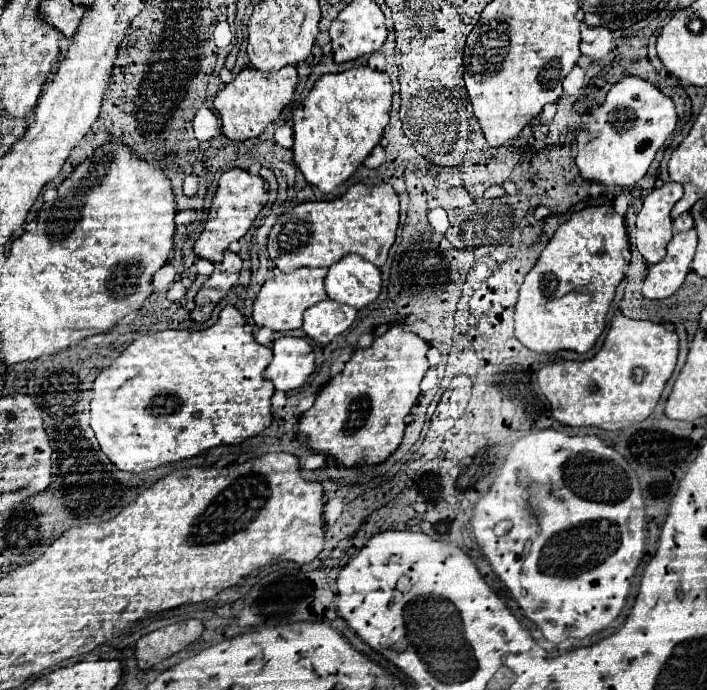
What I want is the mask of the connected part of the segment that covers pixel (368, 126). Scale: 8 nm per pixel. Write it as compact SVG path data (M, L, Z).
M357 66L339 74L325 74L313 84L293 114L293 158L311 186L317 186L321 192L333 192L363 164L369 152L379 144L389 122L391 96L393 86L389 82L389 76L385 72L371 70L369 66Z

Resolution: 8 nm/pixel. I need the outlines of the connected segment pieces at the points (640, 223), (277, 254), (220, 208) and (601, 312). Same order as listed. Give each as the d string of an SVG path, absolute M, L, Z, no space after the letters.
M665 182L645 196L643 206L637 214L637 248L647 260L655 264L663 260L665 246L673 238L671 208L683 196L683 186L679 182Z
M353 184L337 200L303 202L293 212L279 216L271 228L267 252L281 272L293 272L303 266L331 266L345 254L359 254L375 266L383 266L389 248L395 242L399 224L399 196L391 184Z
M231 168L221 174L217 192L213 196L211 208L209 208L209 220L205 222L205 230L201 236L195 240L195 254L199 258L205 258L209 262L219 262L223 260L223 250L249 230L253 224L255 216L261 212L261 208L267 204L267 190L265 190L265 180L261 176L253 176L247 170L241 168Z
M587 206L571 214L571 218L557 228L555 236L543 248L537 264L525 276L525 282L519 290L519 300L515 306L515 336L521 340L521 344L533 352L575 350L583 354L593 348L605 328L605 316L613 302L615 288L625 276L625 248L625 220L613 210L613 206Z

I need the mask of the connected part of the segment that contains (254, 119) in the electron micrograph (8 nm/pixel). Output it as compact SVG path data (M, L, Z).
M285 66L279 72L259 72L257 68L243 68L233 82L225 84L223 90L217 92L213 100L213 108L221 118L221 130L229 140L247 140L259 136L263 128L277 120L281 110L291 102L293 90L297 84L295 66Z

